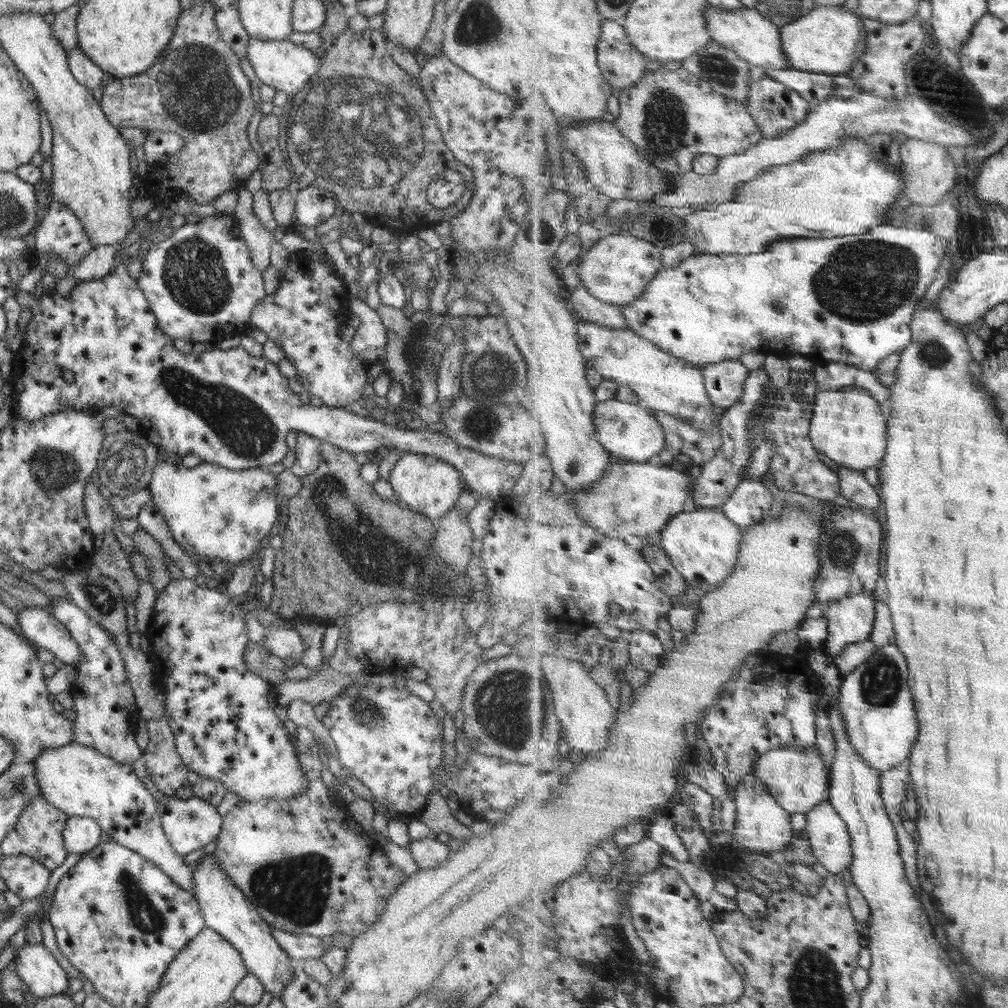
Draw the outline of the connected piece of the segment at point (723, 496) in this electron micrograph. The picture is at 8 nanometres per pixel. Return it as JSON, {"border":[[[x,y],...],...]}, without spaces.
{"border":[[[763,369],[752,371],[751,378],[746,384],[746,394],[744,394],[743,400],[736,406],[732,406],[724,411],[724,418],[722,418],[722,431],[723,444],[718,455],[714,457],[714,460],[706,463],[702,466],[701,470],[697,471],[694,480],[694,503],[698,508],[718,508],[725,502],[730,500],[730,497],[738,490],[742,481],[746,479],[748,472],[748,466],[752,461],[752,452],[749,446],[749,426],[750,419],[754,409],[758,406],[758,401],[763,399],[764,389],[766,384],[770,383],[771,379],[768,376],[768,372]]]}

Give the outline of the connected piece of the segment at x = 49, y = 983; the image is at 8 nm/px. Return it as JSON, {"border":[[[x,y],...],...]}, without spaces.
{"border":[[[25,943],[16,949],[16,972],[36,998],[69,992],[68,975],[43,943]]]}

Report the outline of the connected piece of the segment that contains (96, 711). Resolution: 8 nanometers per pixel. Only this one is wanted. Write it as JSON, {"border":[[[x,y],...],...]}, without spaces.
{"border":[[[68,597],[52,599],[49,613],[68,630],[82,654],[72,686],[73,710],[76,714],[72,727],[74,743],[94,748],[119,763],[136,762],[143,756],[134,737],[142,718],[128,680],[125,662],[116,648],[114,638]]]}

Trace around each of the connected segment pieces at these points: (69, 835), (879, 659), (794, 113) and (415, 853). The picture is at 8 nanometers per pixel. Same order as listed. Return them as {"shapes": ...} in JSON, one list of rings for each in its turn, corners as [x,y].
{"shapes":[[[[69,816],[62,831],[63,846],[68,854],[84,855],[101,840],[101,828],[93,819]]],[[[894,643],[878,647],[872,659],[843,677],[840,701],[850,741],[870,765],[882,772],[910,759],[920,738],[922,725],[916,712],[910,672],[906,653]]],[[[770,76],[751,84],[747,109],[758,121],[766,139],[773,139],[790,133],[792,129],[804,123],[808,115],[814,110],[809,104],[809,100],[806,100],[798,90],[794,90]]],[[[428,836],[407,843],[414,862],[420,869],[436,868],[444,863],[451,855],[452,847],[446,846],[435,837]]]]}

